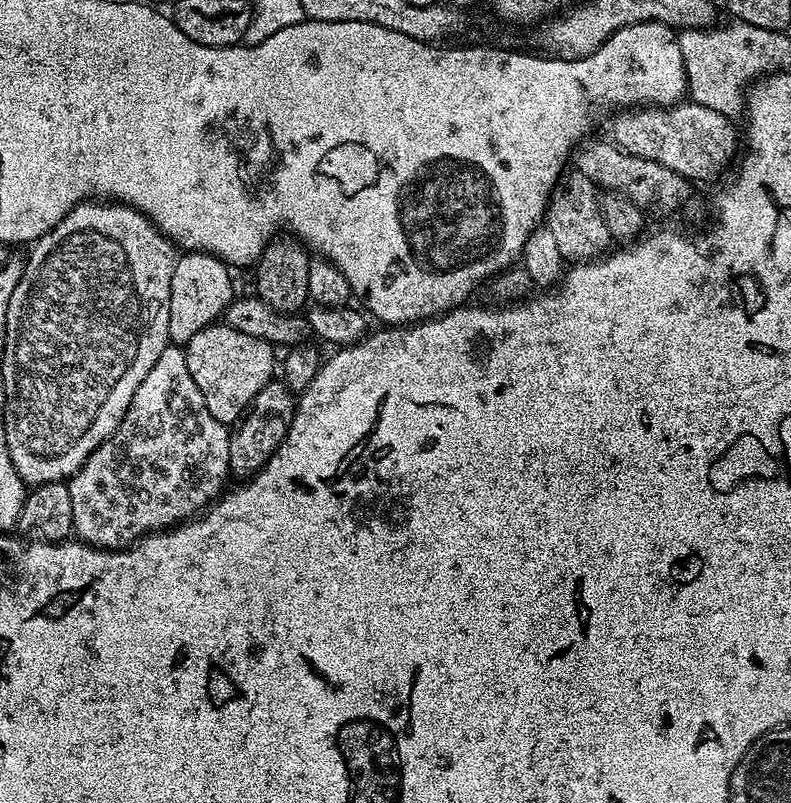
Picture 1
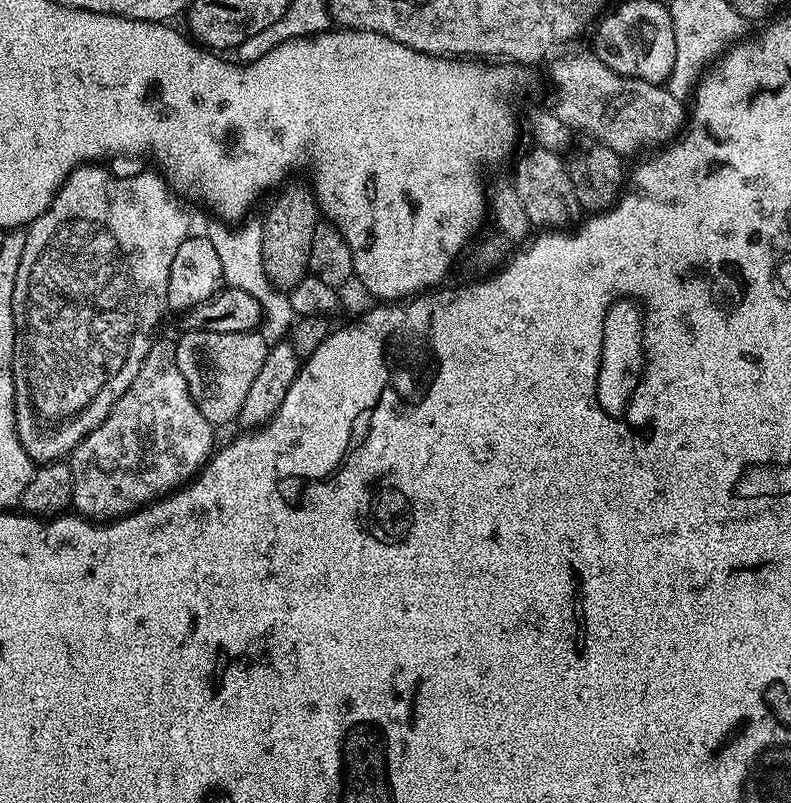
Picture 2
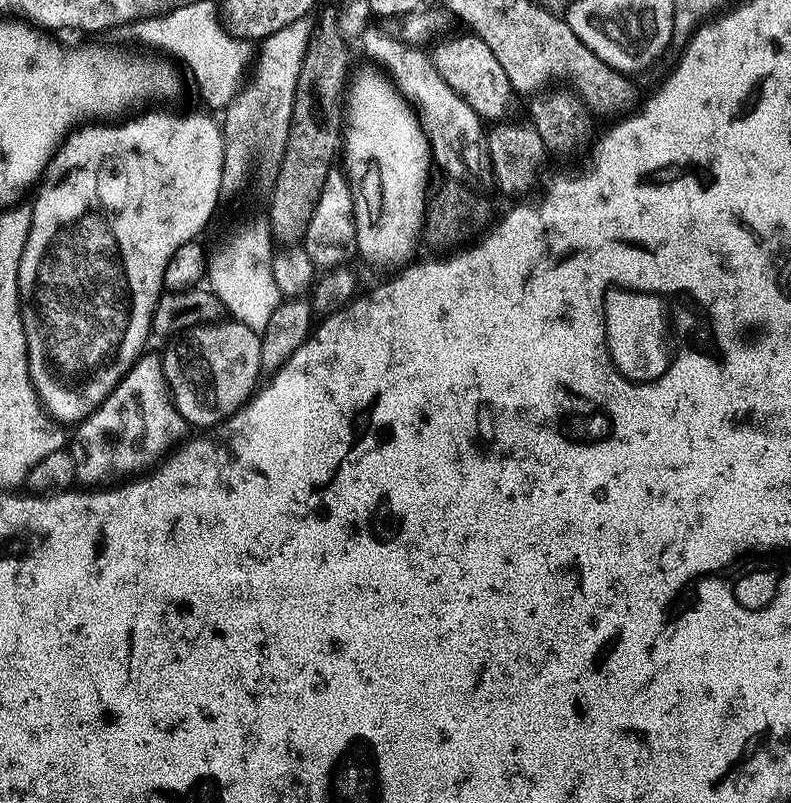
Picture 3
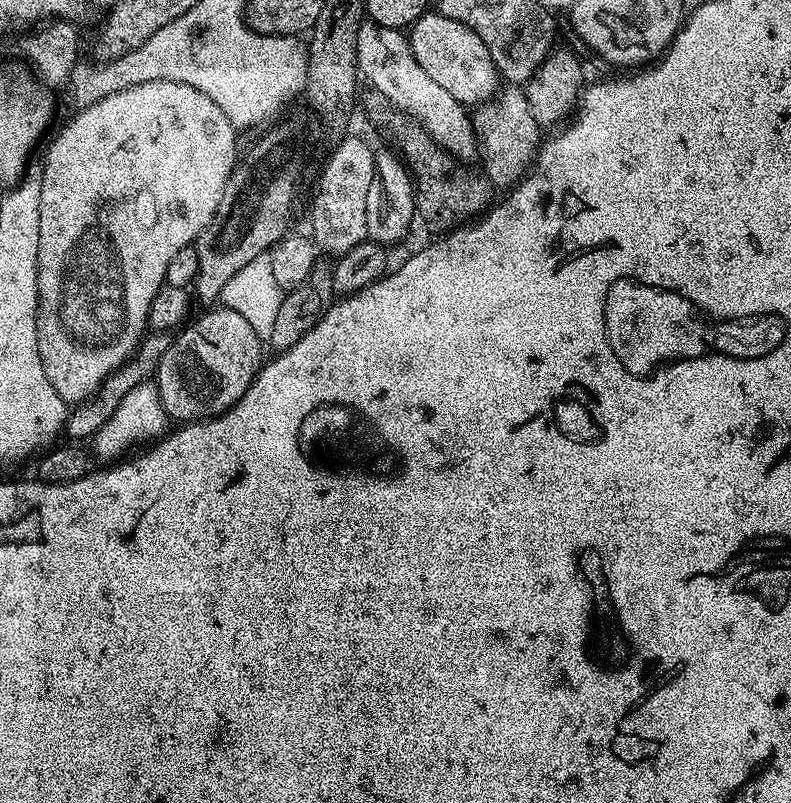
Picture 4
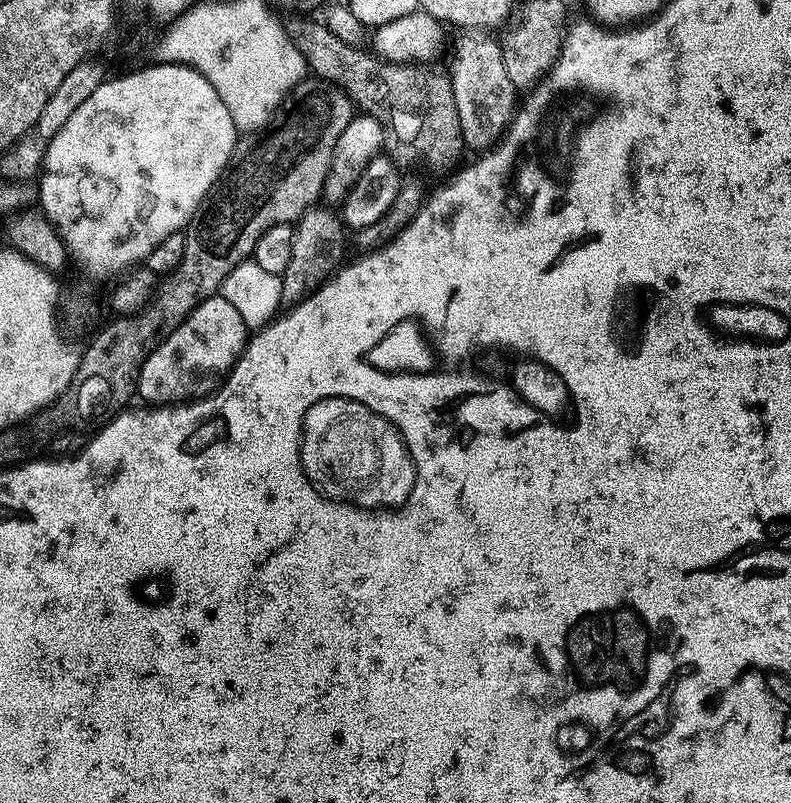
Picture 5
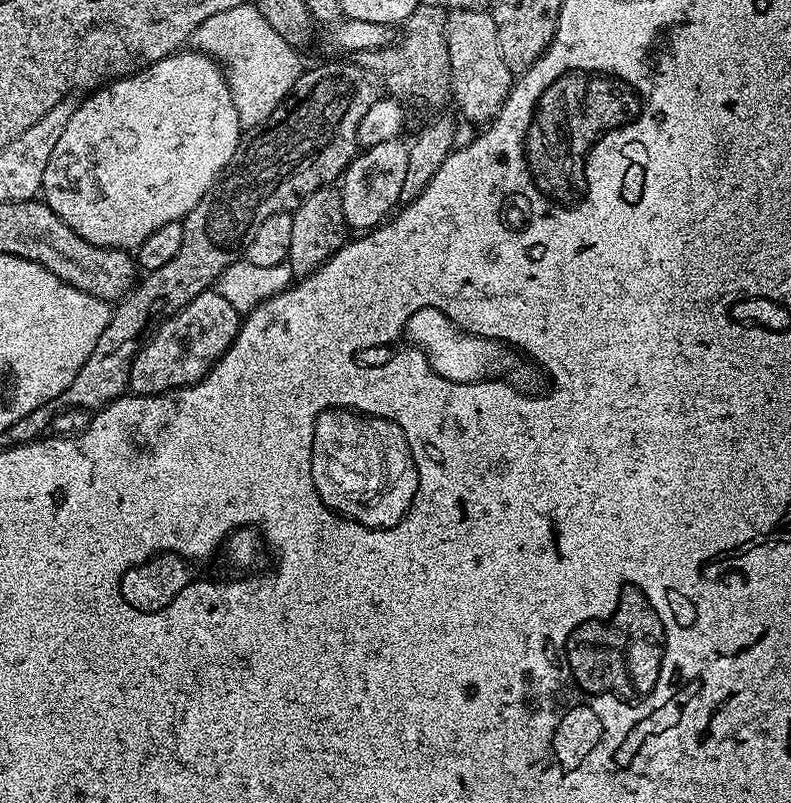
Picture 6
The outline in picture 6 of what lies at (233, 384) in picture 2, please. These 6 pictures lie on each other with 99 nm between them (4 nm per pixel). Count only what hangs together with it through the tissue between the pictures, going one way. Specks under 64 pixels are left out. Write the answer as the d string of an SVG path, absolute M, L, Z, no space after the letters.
M214 290L198 294L194 302L190 302L173 316L167 317L147 337L144 347L137 352L130 366L129 389L137 396L153 396L159 392L169 392L172 388L185 388L188 384L196 384L216 365L216 361L224 355L224 351L236 341L241 319L241 313L236 312L234 306L230 306L230 302L222 298L222 294Z

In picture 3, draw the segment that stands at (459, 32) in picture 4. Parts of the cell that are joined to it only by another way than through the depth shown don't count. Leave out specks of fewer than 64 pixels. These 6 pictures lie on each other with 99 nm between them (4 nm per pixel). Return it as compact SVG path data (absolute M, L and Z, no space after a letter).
M467 35L458 36L440 45L436 52L431 53L432 65L436 67L441 78L480 115L481 120L503 121L507 117L504 115L511 110L514 99L510 78L506 78L506 70L502 70L498 58L494 58L494 50L490 50L490 46L486 46L480 36Z

